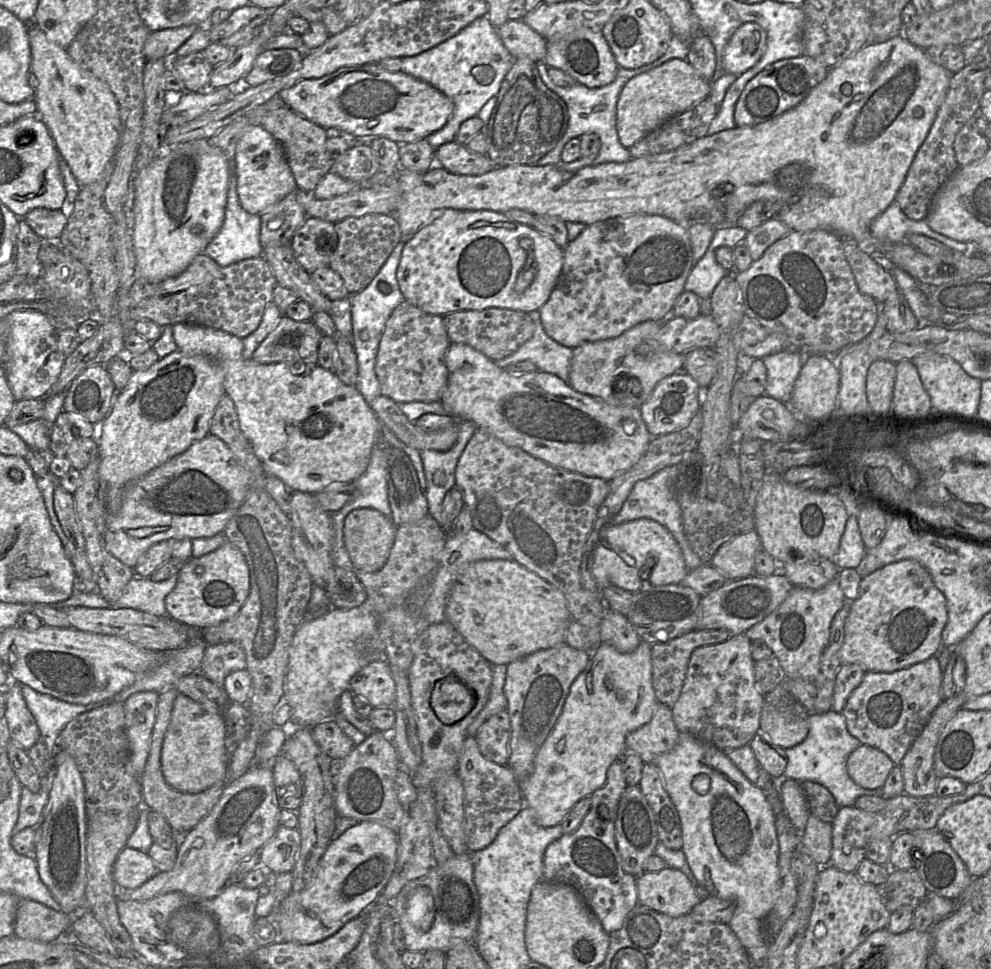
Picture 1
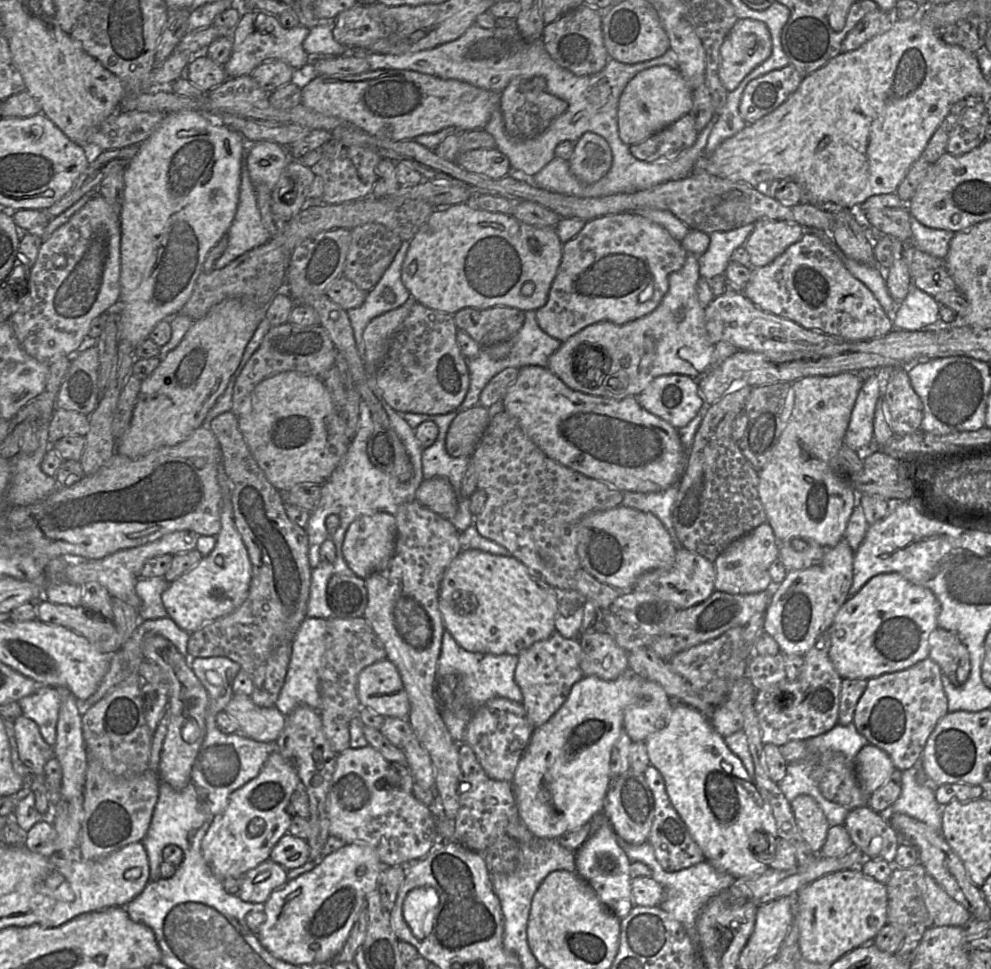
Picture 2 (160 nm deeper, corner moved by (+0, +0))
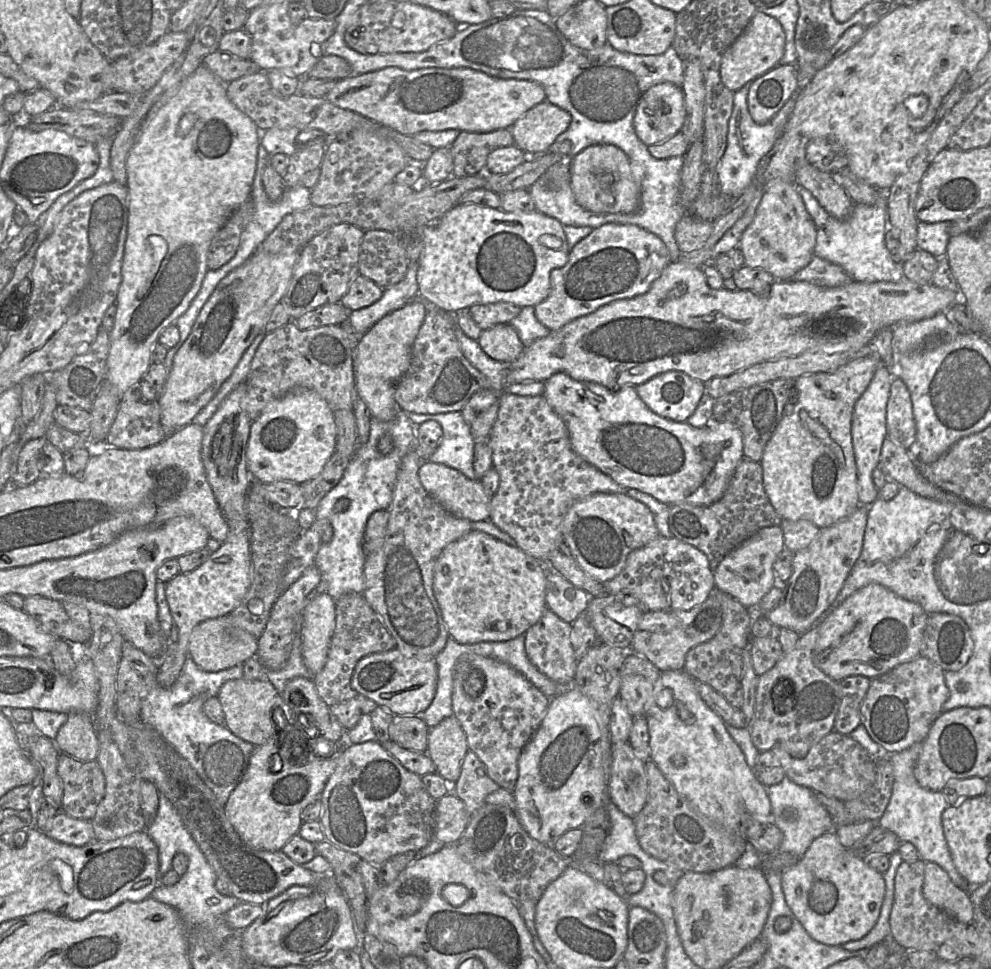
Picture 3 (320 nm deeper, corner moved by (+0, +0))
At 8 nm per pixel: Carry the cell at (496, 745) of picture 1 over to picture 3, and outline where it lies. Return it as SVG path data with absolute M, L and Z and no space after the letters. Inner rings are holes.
M476 654L462 655L453 671L453 715L463 729L469 750L473 751L486 767L487 775L501 788L513 792L518 779L518 759L539 728L550 699L522 674L505 663Z

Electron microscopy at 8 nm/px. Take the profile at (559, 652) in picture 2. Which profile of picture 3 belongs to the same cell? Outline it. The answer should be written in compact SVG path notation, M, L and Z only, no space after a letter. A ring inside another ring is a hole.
M550 609L525 633L525 652L529 661L552 681L559 685L574 684L578 658L572 644L572 624L561 620Z

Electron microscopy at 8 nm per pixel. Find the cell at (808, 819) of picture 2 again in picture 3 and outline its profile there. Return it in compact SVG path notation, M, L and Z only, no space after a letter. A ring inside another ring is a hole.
M835 830L816 838L805 855L782 874L786 902L807 933L831 946L863 938L875 926L885 897L883 873L843 846Z

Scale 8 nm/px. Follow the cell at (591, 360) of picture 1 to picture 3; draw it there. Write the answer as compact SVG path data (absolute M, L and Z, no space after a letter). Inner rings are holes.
M671 261L664 268L660 277L651 284L649 290L646 293L631 299L620 299L612 301L588 315L574 319L557 331L551 331L547 337L538 339L528 347L524 348L521 356L516 361L508 365L506 386L508 384L516 383L545 382L552 375L562 372L576 381L597 383L606 387L611 392L618 392L625 386L636 387L659 374L671 370L684 372L694 379L697 379L703 383L707 383L714 377L725 377L756 363L774 358L797 356L802 353L817 351L822 351L828 354L846 351L858 351L866 347L870 340L884 328L894 328L899 324L911 323L931 318L938 313L947 312L953 305L957 303L964 303L962 300L961 291L954 292L951 290L939 288L936 287L933 283L921 285L912 282L907 278L902 278L897 282L881 281L872 283L858 282L853 280L846 285L832 288L823 287L806 281L778 280L773 283L767 296L760 296L752 293L749 290L729 290L725 287L720 289L712 289L707 284L705 273L702 267L690 265L682 261Z

